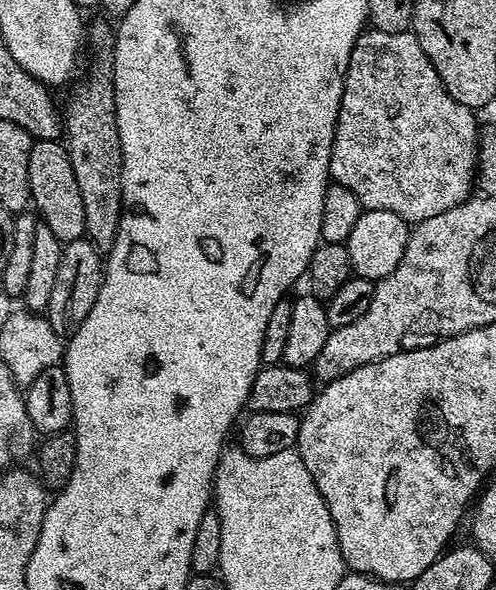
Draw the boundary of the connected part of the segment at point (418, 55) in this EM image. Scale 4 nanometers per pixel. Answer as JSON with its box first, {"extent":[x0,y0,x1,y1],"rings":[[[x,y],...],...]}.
{"extent":[330,29,480,225],"rings":[[[373,29],[363,30],[358,40],[354,42],[346,77],[342,81],[342,100],[338,110],[338,124],[334,127],[334,144],[330,154],[330,179],[344,185],[344,189],[352,189],[352,193],[356,193],[356,197],[367,211],[384,209],[388,213],[396,213],[410,225],[424,221],[428,217],[436,217],[436,213],[444,213],[444,209],[452,209],[471,198],[472,188],[476,183],[480,134],[480,123],[474,120],[474,115],[475,112],[471,108],[460,105],[446,92],[432,61],[428,61],[424,49],[420,49],[420,41],[414,36],[413,30],[400,33],[384,33]]]}

